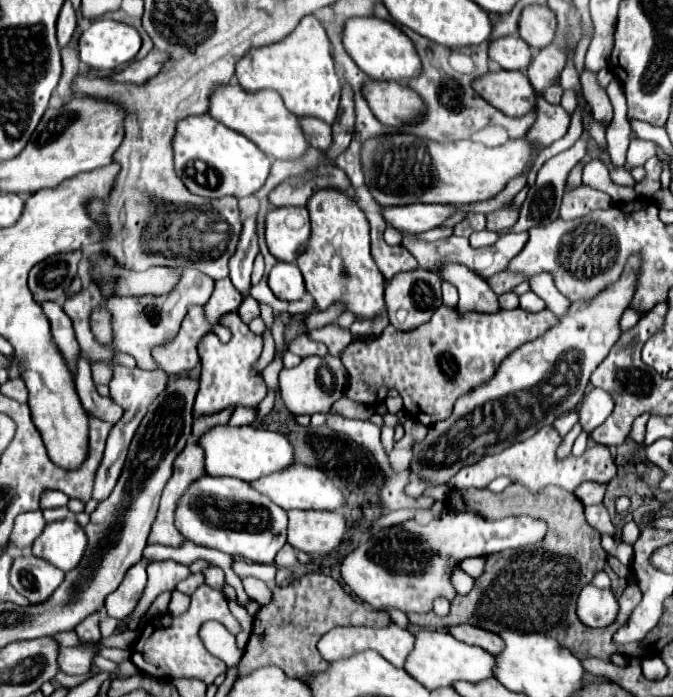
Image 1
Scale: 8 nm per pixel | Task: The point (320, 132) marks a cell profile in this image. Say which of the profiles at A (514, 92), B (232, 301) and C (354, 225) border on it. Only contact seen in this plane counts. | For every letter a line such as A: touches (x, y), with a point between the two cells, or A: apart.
A: apart
B: apart
C: apart

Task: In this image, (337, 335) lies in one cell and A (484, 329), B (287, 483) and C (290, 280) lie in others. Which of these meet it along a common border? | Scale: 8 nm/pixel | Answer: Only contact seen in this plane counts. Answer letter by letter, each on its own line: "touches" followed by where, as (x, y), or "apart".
A: touches (346, 348)
B: apart
C: apart

